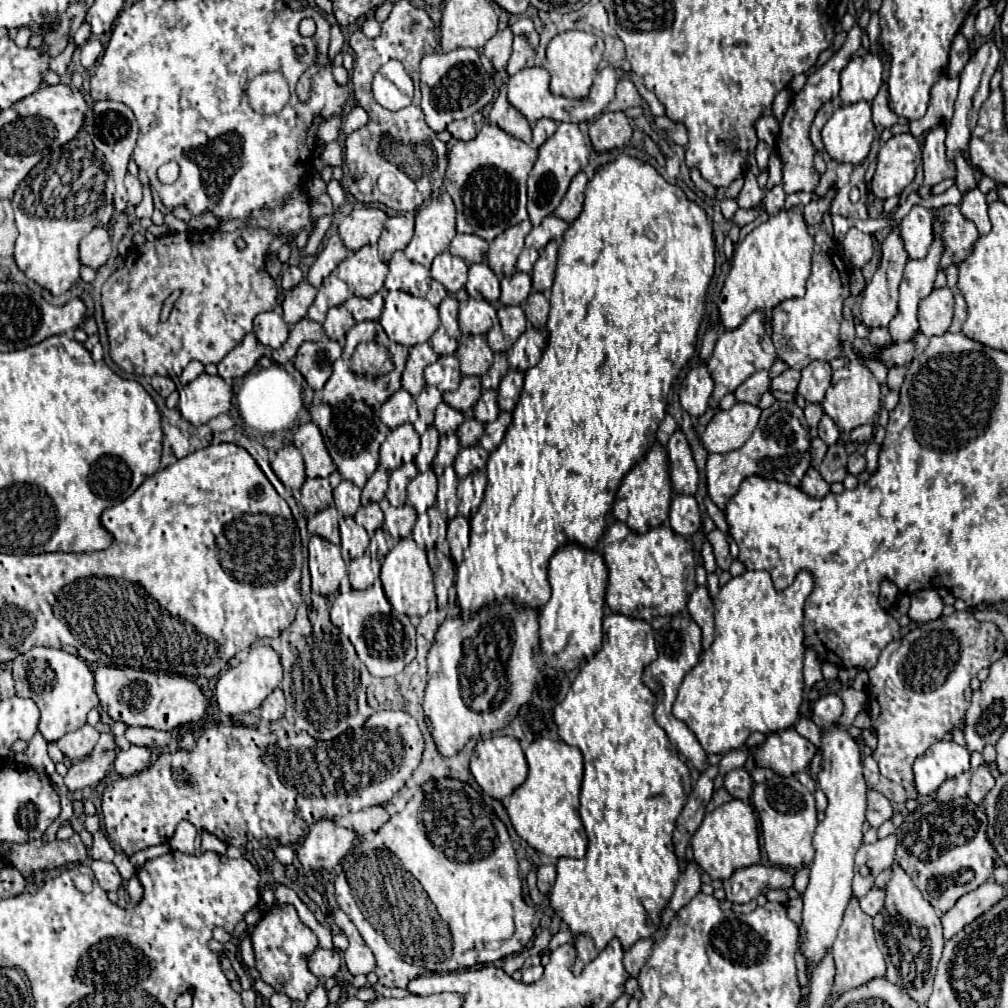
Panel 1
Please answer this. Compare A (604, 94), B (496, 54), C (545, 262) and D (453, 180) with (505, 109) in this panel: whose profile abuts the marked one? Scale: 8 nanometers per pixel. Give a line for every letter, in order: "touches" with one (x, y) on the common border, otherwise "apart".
A: touches (516, 110)
B: apart
C: apart
D: touches (508, 132)

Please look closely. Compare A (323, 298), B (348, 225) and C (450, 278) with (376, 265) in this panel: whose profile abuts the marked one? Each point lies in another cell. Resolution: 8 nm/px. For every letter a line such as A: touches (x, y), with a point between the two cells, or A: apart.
A: touches (344, 282)
B: touches (362, 246)
C: apart

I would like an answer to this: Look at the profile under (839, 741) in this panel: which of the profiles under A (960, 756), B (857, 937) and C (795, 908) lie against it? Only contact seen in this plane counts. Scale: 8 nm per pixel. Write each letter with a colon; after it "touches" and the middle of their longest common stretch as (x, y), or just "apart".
A: apart
B: touches (841, 923)
C: touches (801, 917)

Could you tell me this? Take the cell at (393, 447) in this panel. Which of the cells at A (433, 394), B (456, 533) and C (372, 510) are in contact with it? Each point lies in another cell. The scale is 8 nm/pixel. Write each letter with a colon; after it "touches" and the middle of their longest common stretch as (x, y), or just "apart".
A: touches (415, 430)
B: apart
C: apart

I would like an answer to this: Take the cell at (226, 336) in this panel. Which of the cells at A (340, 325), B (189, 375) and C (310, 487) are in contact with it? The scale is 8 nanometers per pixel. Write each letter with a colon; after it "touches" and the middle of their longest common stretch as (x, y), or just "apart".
A: apart
B: touches (187, 365)
C: apart

